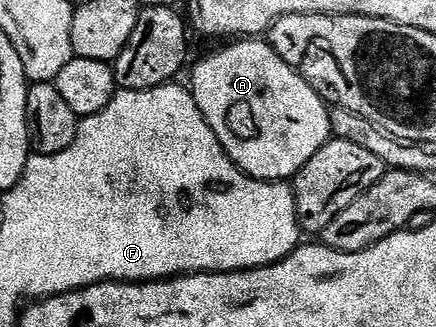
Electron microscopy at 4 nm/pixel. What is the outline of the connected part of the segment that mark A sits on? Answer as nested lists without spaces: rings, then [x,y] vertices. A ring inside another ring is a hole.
[[[242,38],[237,42],[230,42],[227,48],[222,48],[219,52],[214,52],[211,56],[206,56],[194,68],[194,73],[190,76],[188,87],[194,93],[194,101],[196,106],[200,106],[200,114],[204,114],[204,118],[208,122],[208,126],[212,126],[214,136],[220,142],[220,146],[225,150],[226,157],[246,176],[251,176],[254,180],[268,180],[271,182],[290,182],[294,176],[308,162],[308,158],[312,158],[312,154],[316,154],[316,150],[320,150],[326,143],[332,139],[330,130],[330,108],[327,101],[316,91],[306,79],[302,77],[292,66],[288,66],[288,62],[284,62],[284,58],[280,58],[280,54],[276,54],[276,50],[272,50],[272,46],[262,38]]]

